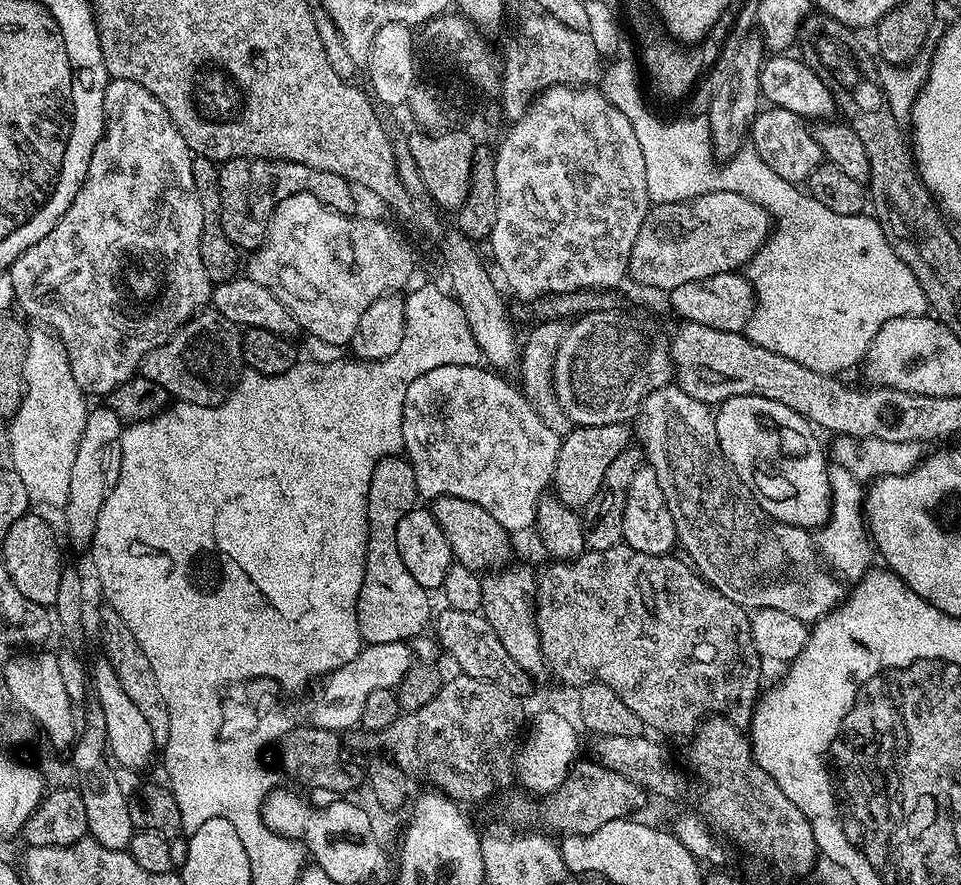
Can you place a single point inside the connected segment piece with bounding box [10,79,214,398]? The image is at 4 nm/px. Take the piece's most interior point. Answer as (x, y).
(121, 272)

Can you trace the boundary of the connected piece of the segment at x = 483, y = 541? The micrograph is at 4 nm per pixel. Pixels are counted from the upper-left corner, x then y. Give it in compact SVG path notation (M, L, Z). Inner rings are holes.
M439 496L438 499L431 501L430 510L434 514L434 522L438 522L442 534L446 534L446 542L450 542L455 563L466 566L474 573L484 574L489 570L499 569L511 561L508 559L512 556L513 537L488 511L482 510L478 502L466 502L466 498Z

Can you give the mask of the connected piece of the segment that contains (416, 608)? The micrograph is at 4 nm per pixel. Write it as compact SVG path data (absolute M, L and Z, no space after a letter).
M403 455L385 456L374 466L374 474L370 478L370 490L368 491L368 545L366 546L366 566L362 578L362 590L358 594L358 602L354 614L358 618L358 630L361 641L369 644L389 644L390 642L415 641L425 635L424 627L429 627L433 619L432 604L428 601L429 589L418 586L406 570L406 562L402 562L402 554L398 554L396 539L398 538L398 522L410 511L417 507L416 483L414 482L414 470L412 464Z

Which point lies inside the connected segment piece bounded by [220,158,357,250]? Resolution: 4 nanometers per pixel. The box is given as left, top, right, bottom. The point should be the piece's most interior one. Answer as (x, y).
(250, 189)

